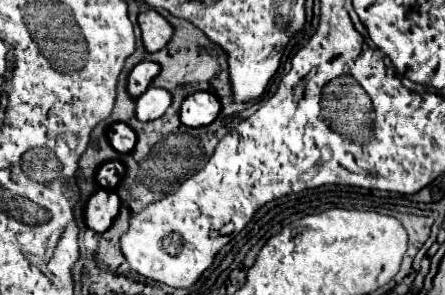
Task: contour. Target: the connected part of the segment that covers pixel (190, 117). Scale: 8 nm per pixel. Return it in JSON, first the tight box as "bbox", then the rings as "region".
{"bbox":[181,91,219,127],"region":[[[199,91],[189,95],[181,105],[181,123],[187,127],[209,125],[219,115],[219,101],[213,93]]]}

